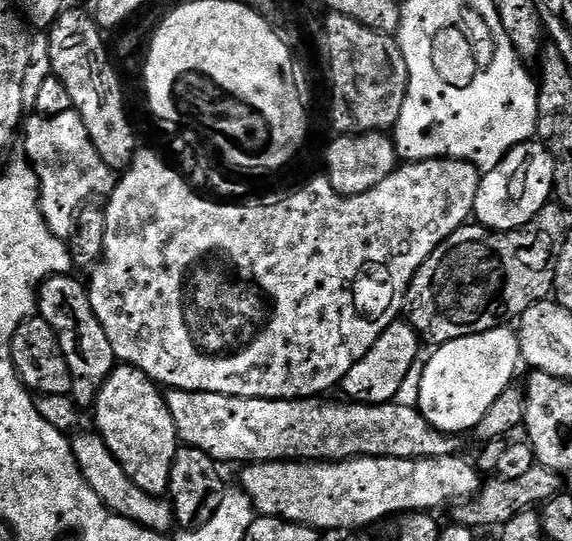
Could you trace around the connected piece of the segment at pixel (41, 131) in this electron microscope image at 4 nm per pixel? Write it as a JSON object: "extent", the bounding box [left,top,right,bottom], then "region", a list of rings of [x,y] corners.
{"extent":[24,110,115,237],"region":[[[71,110],[55,116],[30,114],[30,117],[29,115],[25,117],[24,128],[25,124],[26,153],[24,156],[34,173],[38,175],[38,205],[42,211],[42,217],[54,236],[69,237],[74,230],[76,217],[84,205],[98,198],[94,196],[105,197],[114,187],[115,173],[104,162],[104,158],[96,154],[96,146],[92,146],[92,138],[88,138],[88,130],[78,112]]]}

